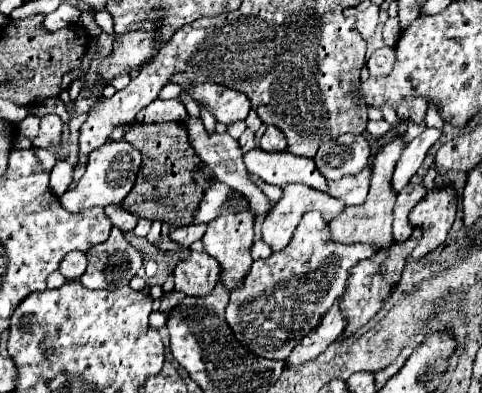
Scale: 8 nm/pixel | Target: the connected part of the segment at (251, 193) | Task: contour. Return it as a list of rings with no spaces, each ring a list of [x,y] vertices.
[[[188,119],[186,121],[186,129],[188,129],[188,135],[190,135],[190,145],[194,147],[194,151],[198,153],[198,157],[212,169],[214,177],[222,183],[228,183],[230,187],[234,187],[236,191],[240,191],[242,195],[246,195],[246,199],[250,199],[250,207],[256,215],[262,215],[262,213],[268,213],[272,209],[272,205],[268,203],[266,195],[250,181],[250,173],[248,169],[244,167],[244,161],[242,161],[242,149],[238,145],[236,139],[232,139],[228,133],[224,135],[208,135],[202,121],[200,119]]]

